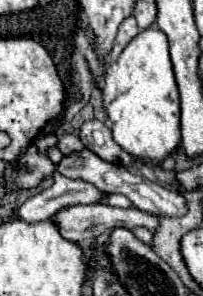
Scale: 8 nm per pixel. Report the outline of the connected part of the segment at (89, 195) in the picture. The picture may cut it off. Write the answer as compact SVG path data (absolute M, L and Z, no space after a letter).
M56 176L52 188L42 190L40 194L32 196L18 208L18 216L28 222L48 220L62 208L76 204L98 204L106 196L108 196L106 192L98 190L96 186L84 180L64 180L64 176Z

